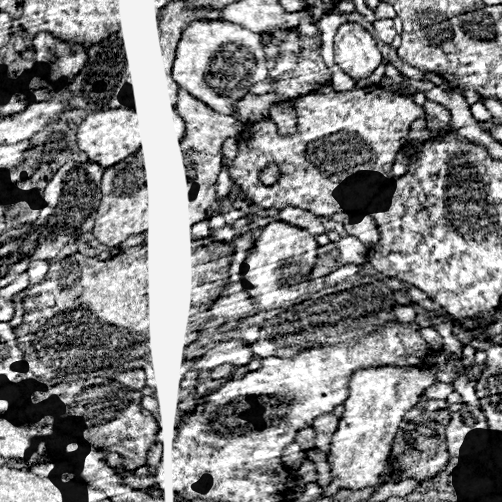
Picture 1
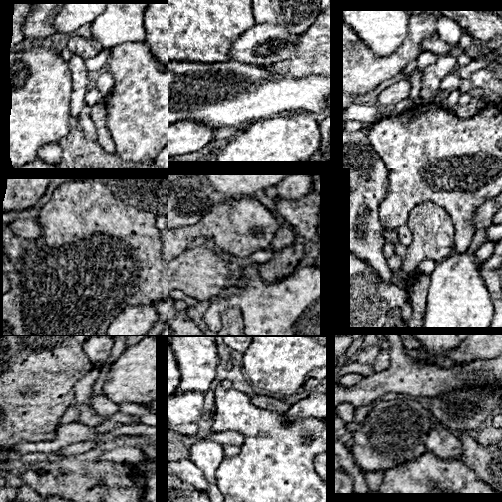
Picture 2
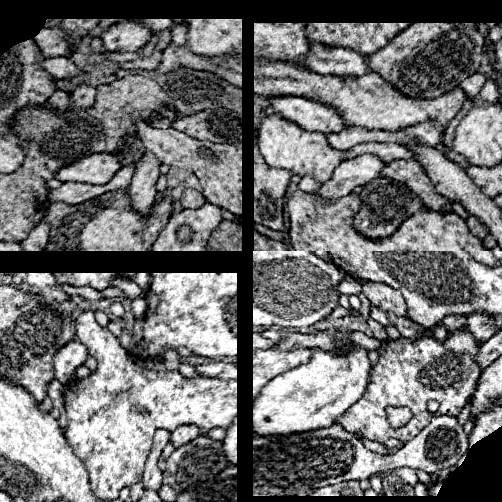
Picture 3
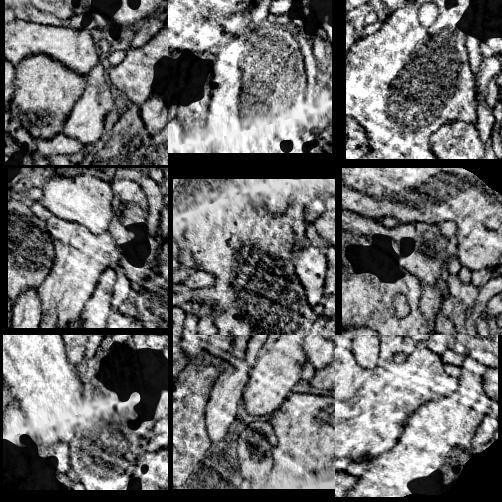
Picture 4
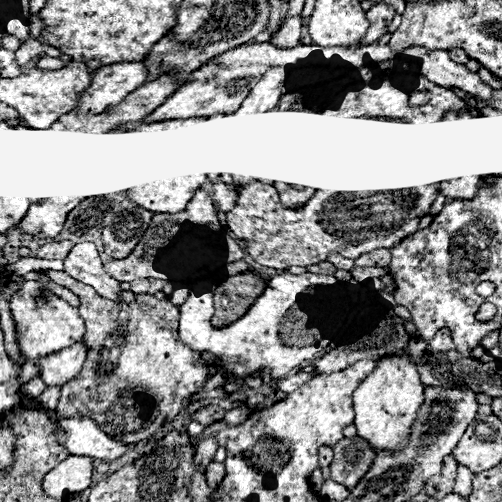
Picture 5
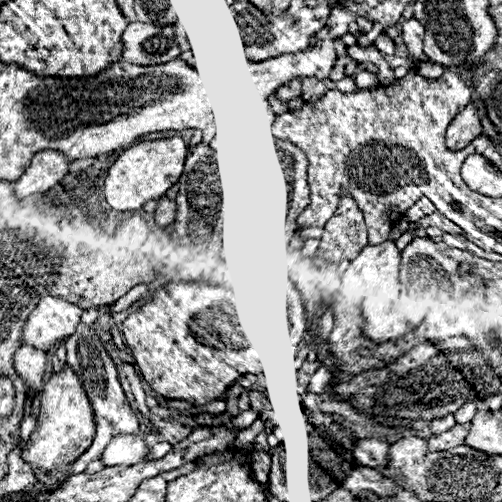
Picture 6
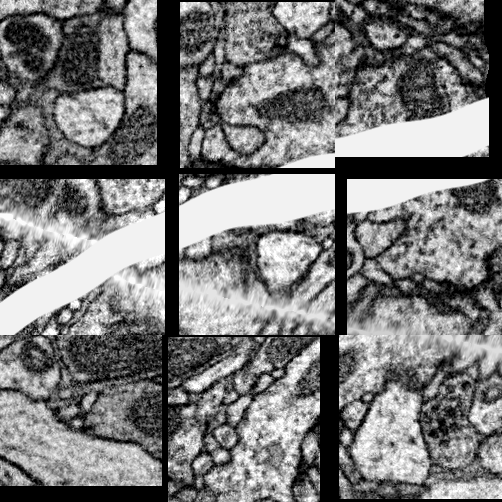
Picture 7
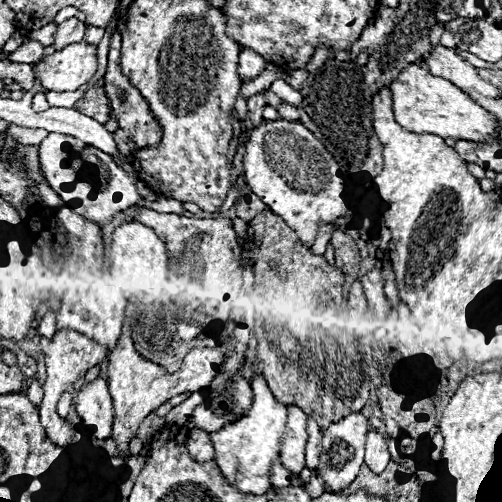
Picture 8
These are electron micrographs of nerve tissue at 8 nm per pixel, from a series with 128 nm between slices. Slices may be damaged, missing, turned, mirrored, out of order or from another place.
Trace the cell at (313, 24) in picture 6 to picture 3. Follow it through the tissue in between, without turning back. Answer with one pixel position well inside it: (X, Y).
(365, 100)

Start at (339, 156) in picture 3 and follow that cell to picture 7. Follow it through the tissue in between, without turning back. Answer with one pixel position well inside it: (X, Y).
(89, 118)

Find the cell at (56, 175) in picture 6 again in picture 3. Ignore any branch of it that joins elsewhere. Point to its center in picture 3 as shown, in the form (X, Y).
(314, 117)

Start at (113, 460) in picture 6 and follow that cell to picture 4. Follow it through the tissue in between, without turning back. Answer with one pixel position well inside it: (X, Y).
(87, 122)

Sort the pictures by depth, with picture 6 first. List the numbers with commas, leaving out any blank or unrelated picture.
6, 2, 4, 3, 5, 8, 1, 7

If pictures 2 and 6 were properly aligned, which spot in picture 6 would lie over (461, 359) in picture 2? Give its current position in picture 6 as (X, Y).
(412, 361)

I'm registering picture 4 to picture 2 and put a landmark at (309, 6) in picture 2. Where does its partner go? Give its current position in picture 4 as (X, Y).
(32, 232)

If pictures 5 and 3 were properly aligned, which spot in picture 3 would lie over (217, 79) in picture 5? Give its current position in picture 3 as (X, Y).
(363, 117)

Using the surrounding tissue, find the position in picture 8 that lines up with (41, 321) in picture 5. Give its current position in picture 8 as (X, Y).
(247, 440)

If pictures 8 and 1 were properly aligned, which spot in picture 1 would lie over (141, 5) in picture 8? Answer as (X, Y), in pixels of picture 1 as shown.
(400, 104)

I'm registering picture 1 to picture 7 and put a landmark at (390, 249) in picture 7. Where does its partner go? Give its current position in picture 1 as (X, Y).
(388, 251)

